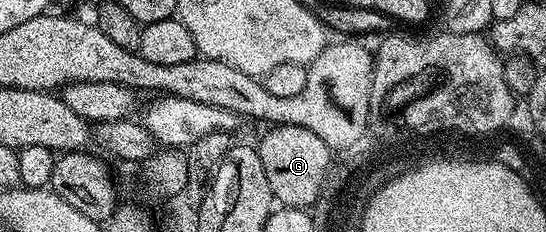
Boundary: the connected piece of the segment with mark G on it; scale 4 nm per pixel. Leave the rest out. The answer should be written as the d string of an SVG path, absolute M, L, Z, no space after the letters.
M272 125L266 131L258 142L258 150L262 169L266 169L266 181L270 181L273 200L280 207L312 209L312 206L317 206L324 178L333 162L333 152L326 141L322 141L318 133L294 125Z

